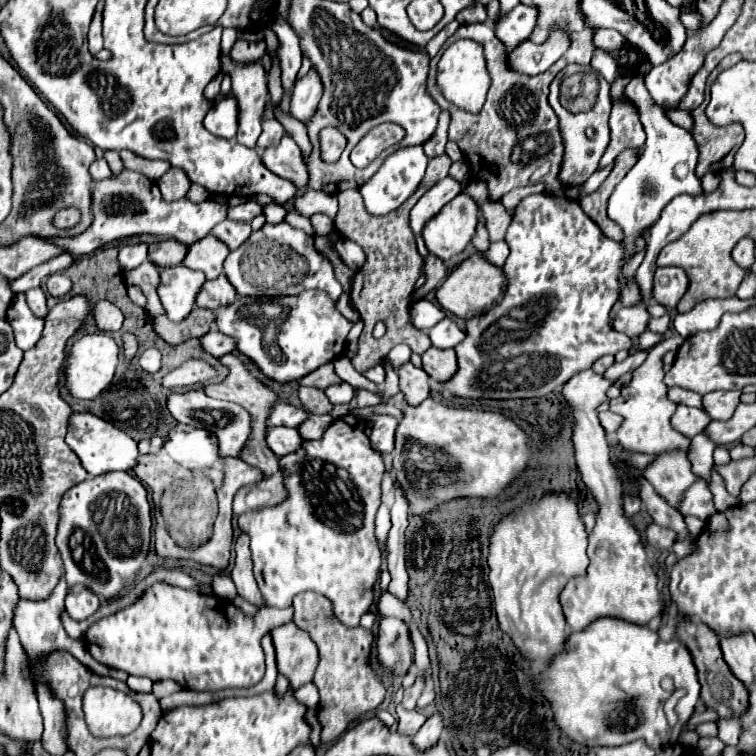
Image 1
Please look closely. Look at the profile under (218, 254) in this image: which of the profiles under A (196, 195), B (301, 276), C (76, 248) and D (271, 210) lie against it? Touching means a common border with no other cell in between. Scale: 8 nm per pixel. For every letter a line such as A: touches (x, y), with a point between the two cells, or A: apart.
A: apart
B: touches (224, 261)
C: touches (198, 240)
D: apart

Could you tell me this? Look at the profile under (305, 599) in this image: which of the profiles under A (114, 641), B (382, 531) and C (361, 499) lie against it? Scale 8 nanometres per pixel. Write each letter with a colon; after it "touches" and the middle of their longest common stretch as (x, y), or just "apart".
A: touches (293, 612)
B: apart
C: touches (329, 606)

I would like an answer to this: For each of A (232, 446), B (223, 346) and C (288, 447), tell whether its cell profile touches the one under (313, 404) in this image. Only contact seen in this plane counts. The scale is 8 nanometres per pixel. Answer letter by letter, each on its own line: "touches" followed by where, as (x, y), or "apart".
A: apart
B: apart
C: apart

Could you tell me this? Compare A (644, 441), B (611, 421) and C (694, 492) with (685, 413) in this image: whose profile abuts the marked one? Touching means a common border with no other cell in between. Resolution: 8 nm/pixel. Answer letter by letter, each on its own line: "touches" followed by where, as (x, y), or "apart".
A: touches (676, 429)
B: apart
C: apart

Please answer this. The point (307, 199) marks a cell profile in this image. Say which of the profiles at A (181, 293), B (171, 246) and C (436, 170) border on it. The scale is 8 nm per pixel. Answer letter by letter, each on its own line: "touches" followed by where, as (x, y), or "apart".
A: apart
B: apart
C: touches (338, 207)

